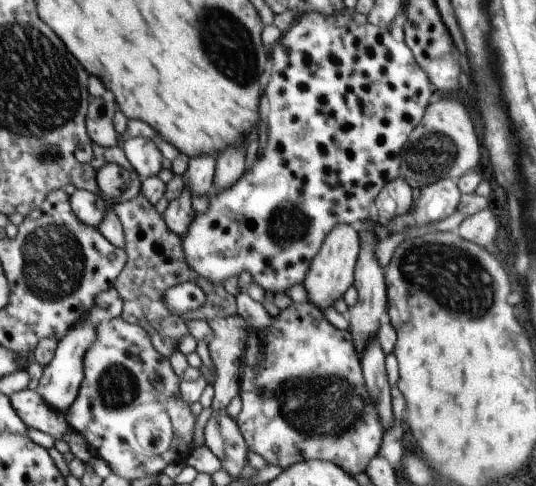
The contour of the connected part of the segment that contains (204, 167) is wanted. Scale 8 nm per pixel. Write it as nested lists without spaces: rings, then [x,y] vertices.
[[[195,156],[188,159],[187,168],[182,173],[182,182],[187,185],[190,195],[201,197],[212,188],[214,157]]]

